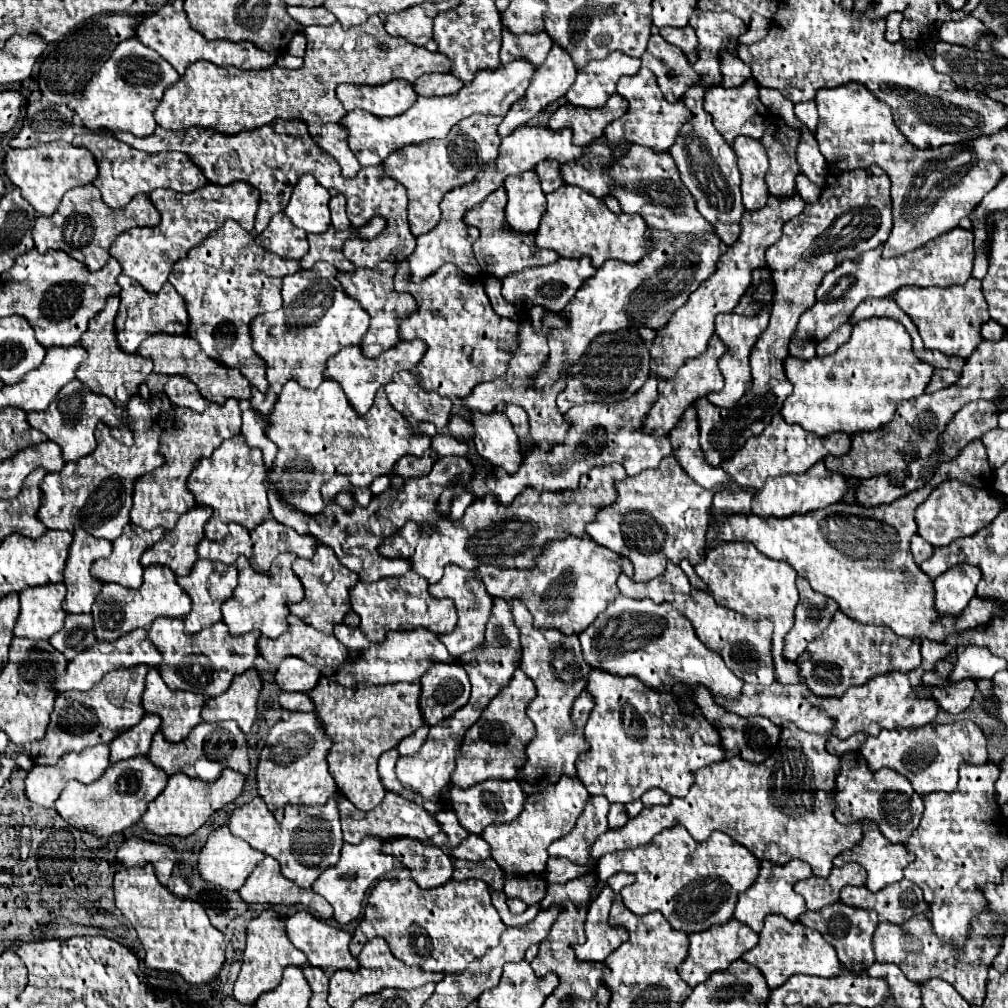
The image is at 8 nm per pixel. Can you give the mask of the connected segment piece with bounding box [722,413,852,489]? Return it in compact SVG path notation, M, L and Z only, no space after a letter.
M778 413L772 417L770 425L760 435L748 437L746 445L742 449L738 449L738 453L730 461L722 463L722 469L742 487L750 485L750 487L762 489L766 479L772 479L778 475L788 475L788 473L806 473L814 463L818 463L826 455L842 457L846 453L850 453L850 449L852 449L852 437L848 433L832 433L830 437L818 437L818 435L802 429L800 425L786 423L782 419L782 415Z

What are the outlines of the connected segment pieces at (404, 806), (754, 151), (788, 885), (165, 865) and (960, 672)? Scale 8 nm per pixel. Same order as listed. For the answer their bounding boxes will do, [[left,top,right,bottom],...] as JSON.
[[338,793,442,843],[732,137,768,211],[734,859,812,931],[116,837,176,885],[950,647,1006,681]]

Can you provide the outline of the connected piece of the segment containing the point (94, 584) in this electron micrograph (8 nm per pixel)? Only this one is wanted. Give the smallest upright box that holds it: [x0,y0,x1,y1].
[62,529,112,613]

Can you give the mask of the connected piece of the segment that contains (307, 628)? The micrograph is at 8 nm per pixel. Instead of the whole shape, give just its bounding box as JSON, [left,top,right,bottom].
[258,615,354,667]

